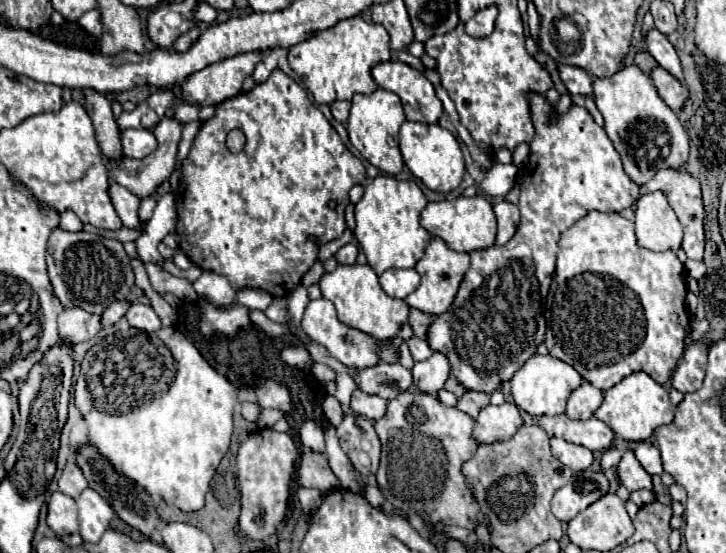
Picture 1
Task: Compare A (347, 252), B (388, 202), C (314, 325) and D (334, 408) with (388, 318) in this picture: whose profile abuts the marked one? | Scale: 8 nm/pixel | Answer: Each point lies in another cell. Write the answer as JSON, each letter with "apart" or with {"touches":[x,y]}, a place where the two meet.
{"A":{"touches":[346,263]},"B":{"touches":[373,269]},"C":{"touches":[350,325]},"D":"apart"}

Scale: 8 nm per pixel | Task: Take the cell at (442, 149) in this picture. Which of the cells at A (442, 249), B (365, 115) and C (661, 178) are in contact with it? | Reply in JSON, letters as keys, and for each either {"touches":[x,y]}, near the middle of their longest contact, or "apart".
{"A":"apart","B":{"touches":[399,144]},"C":"apart"}

